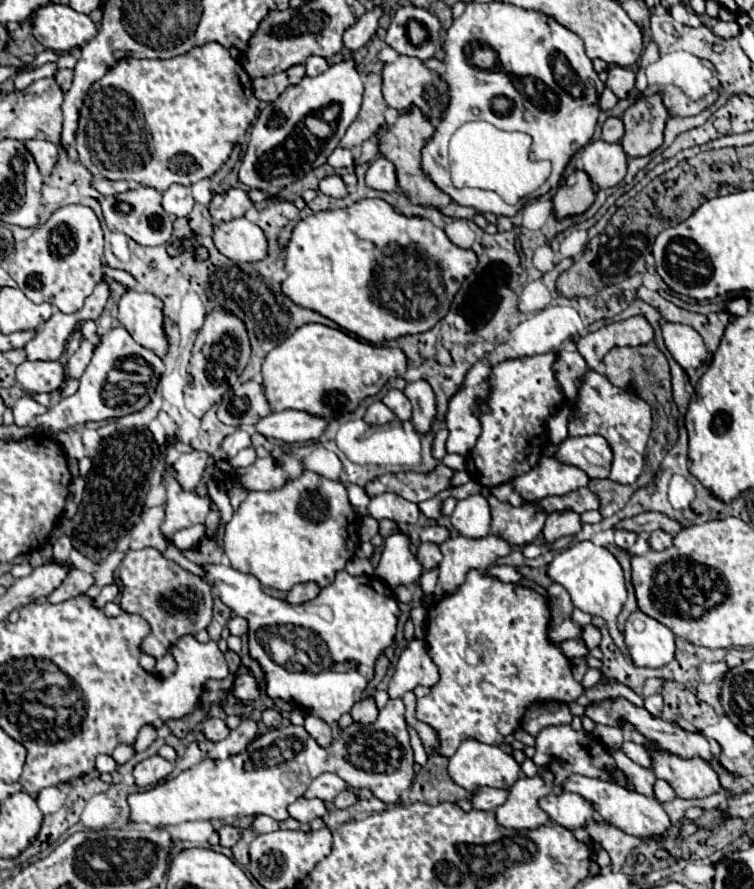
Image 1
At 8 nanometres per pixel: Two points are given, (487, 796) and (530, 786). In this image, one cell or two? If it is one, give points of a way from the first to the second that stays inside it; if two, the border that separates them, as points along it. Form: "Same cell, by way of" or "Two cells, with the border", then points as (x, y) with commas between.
Two cells, with the border (495, 812), (495, 809), (497, 809), (499, 805), (505, 803), (506, 796), (508, 796), (507, 790)

